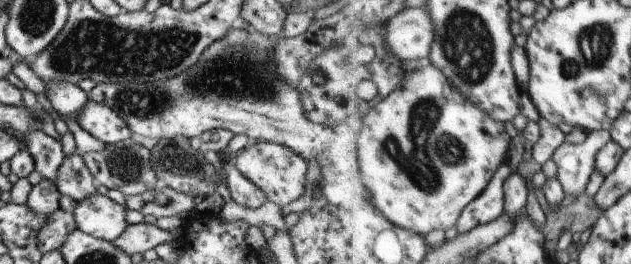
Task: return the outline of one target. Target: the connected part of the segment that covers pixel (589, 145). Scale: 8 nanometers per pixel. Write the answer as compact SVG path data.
M592 131L585 143L565 142L559 147L554 159L560 169L558 177L565 185L570 200L585 194L587 185L597 170L597 157L611 141L612 131Z

